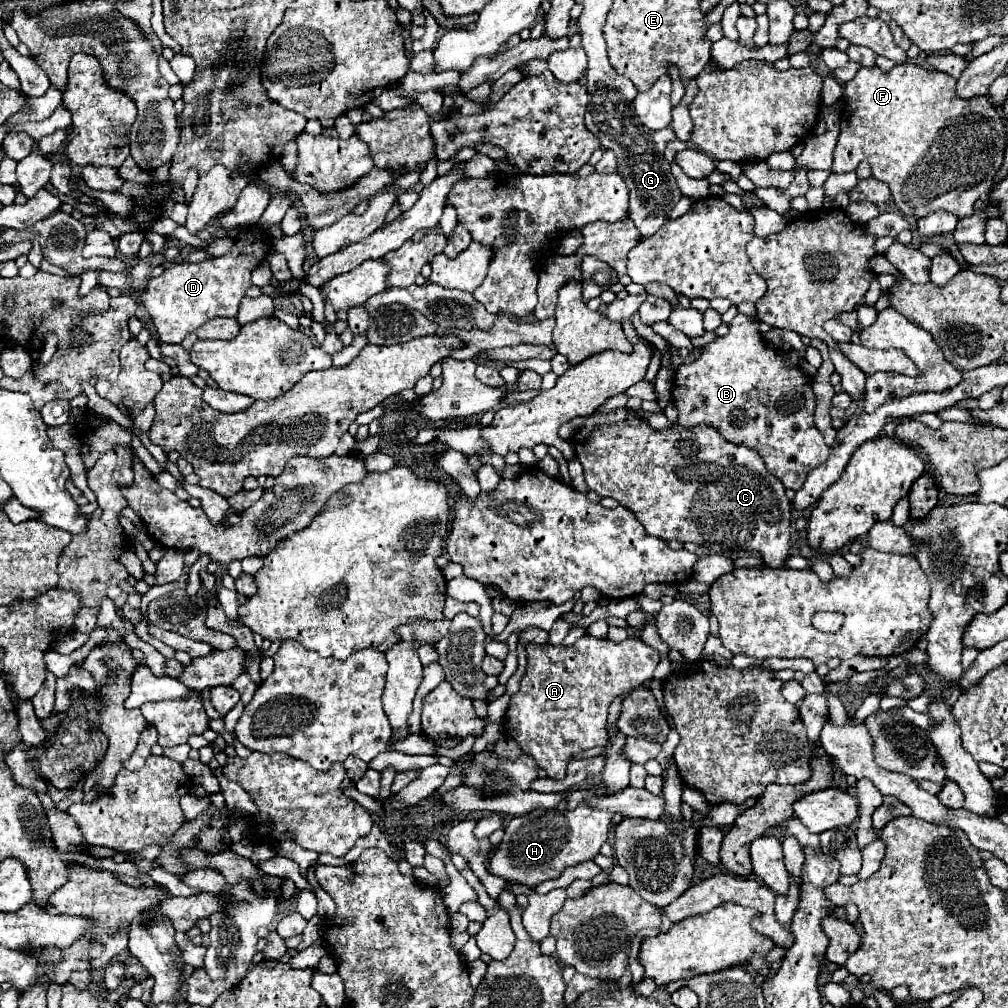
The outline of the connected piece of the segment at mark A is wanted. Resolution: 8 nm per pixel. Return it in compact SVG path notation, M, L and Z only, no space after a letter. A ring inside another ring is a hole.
M585 635L573 645L527 645L527 671L521 677L519 691L511 697L507 715L503 719L503 733L515 739L523 753L537 761L539 769L545 769L547 777L563 779L567 775L569 761L587 749L603 747L607 743L607 709L611 701L631 687L639 687L643 681L653 679L653 671L661 661L659 651L645 645L639 639L627 637L621 643L609 639L597 639Z

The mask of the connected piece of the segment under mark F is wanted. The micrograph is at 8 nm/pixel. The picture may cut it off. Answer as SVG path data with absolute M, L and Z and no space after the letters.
M905 61L901 65L895 65L891 71L881 71L879 67L863 67L857 71L857 75L845 83L845 89L843 89L843 95L845 95L845 105L843 105L843 111L841 111L841 133L839 133L839 139L837 139L837 147L835 147L835 163L833 163L833 169L835 173L845 173L845 171L853 171L857 169L857 165L861 161L869 161L871 163L871 169L873 169L873 177L877 177L879 181L887 183L889 189L891 189L891 195L893 195L893 201L895 205L903 211L903 215L909 215L909 217L925 217L933 211L939 211L939 209L945 209L945 211L951 211L951 213L957 213L957 217L967 217L969 213L973 213L973 205L977 199L981 199L985 193L991 191L995 179L997 179L997 173L1003 165L1003 157L1005 157L1005 125L1003 125L1003 119L999 115L999 111L995 109L995 105L989 105L989 101L985 97L971 97L971 99L961 99L955 91L955 85L957 85L957 79L947 75L947 73L939 73L939 71L933 71L933 69L923 69L921 65L917 63L911 63L911 61Z

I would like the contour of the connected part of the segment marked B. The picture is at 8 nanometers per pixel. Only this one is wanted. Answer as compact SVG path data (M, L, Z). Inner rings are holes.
M737 313L737 317L729 323L729 333L725 337L703 347L701 357L693 363L677 367L673 379L673 405L679 411L677 423L681 427L713 425L727 441L737 441L739 445L757 449L769 473L773 473L787 489L799 491L809 471L829 457L829 447L813 423L815 393L811 383L813 379L801 373L799 367L789 367L785 363L785 351L781 347L775 349L773 345L765 345L757 317Z

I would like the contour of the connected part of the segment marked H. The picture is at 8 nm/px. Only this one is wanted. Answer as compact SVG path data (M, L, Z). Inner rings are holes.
M559 803L555 809L535 809L533 813L513 817L505 827L499 851L491 859L491 871L505 881L537 887L547 879L559 877L567 867L593 859L607 841L611 819L613 813L593 809L587 803L579 803L575 809Z

